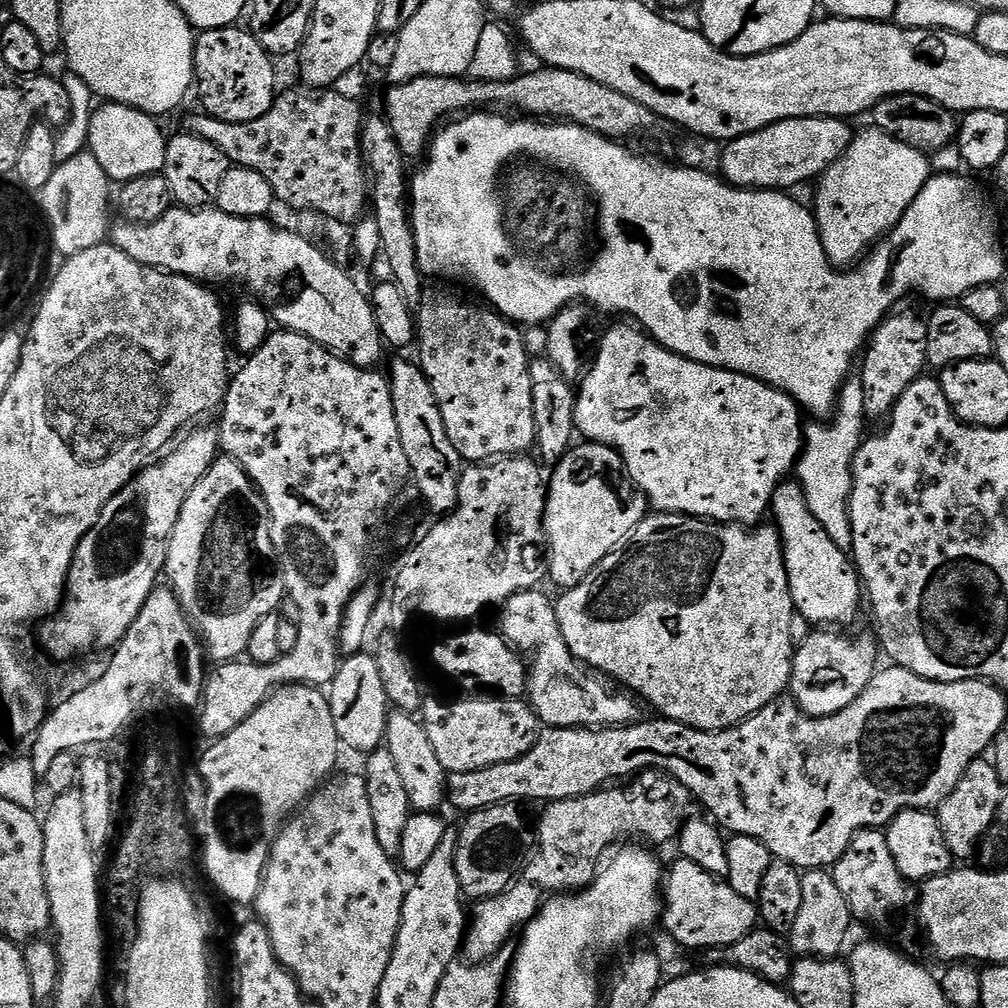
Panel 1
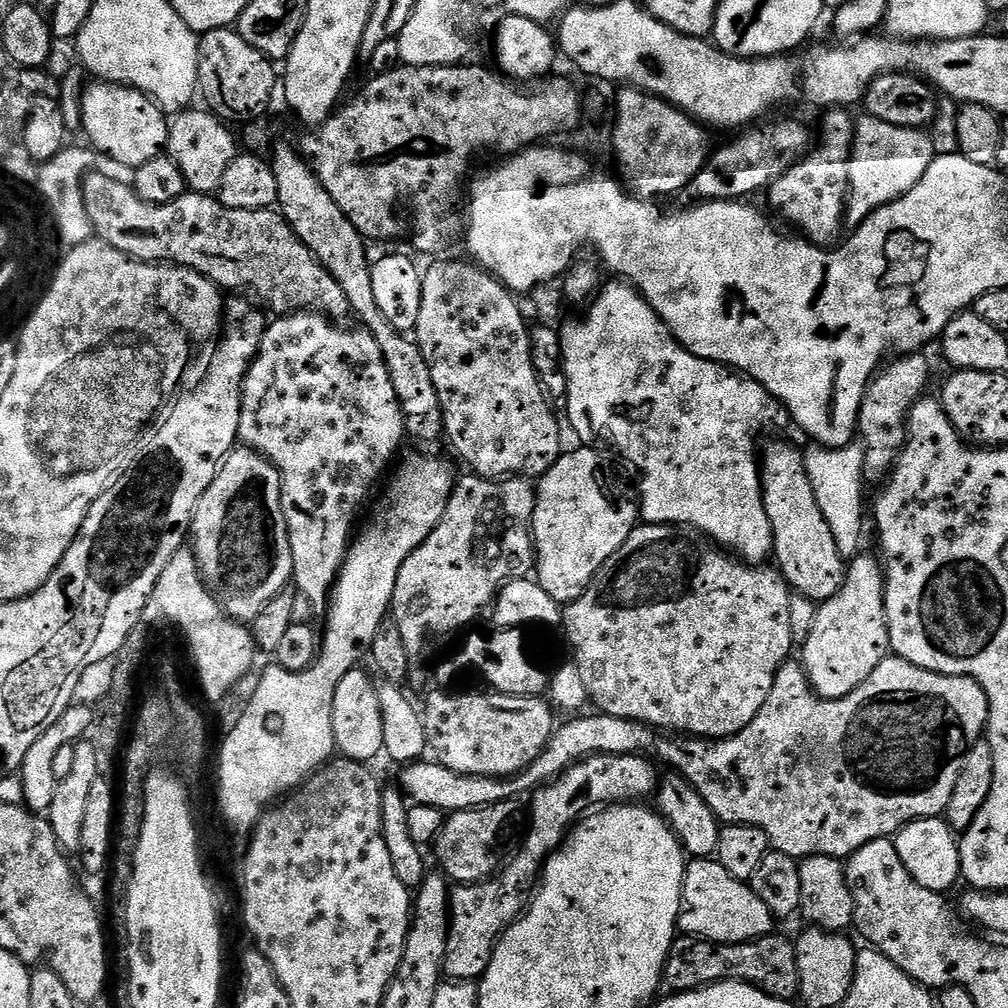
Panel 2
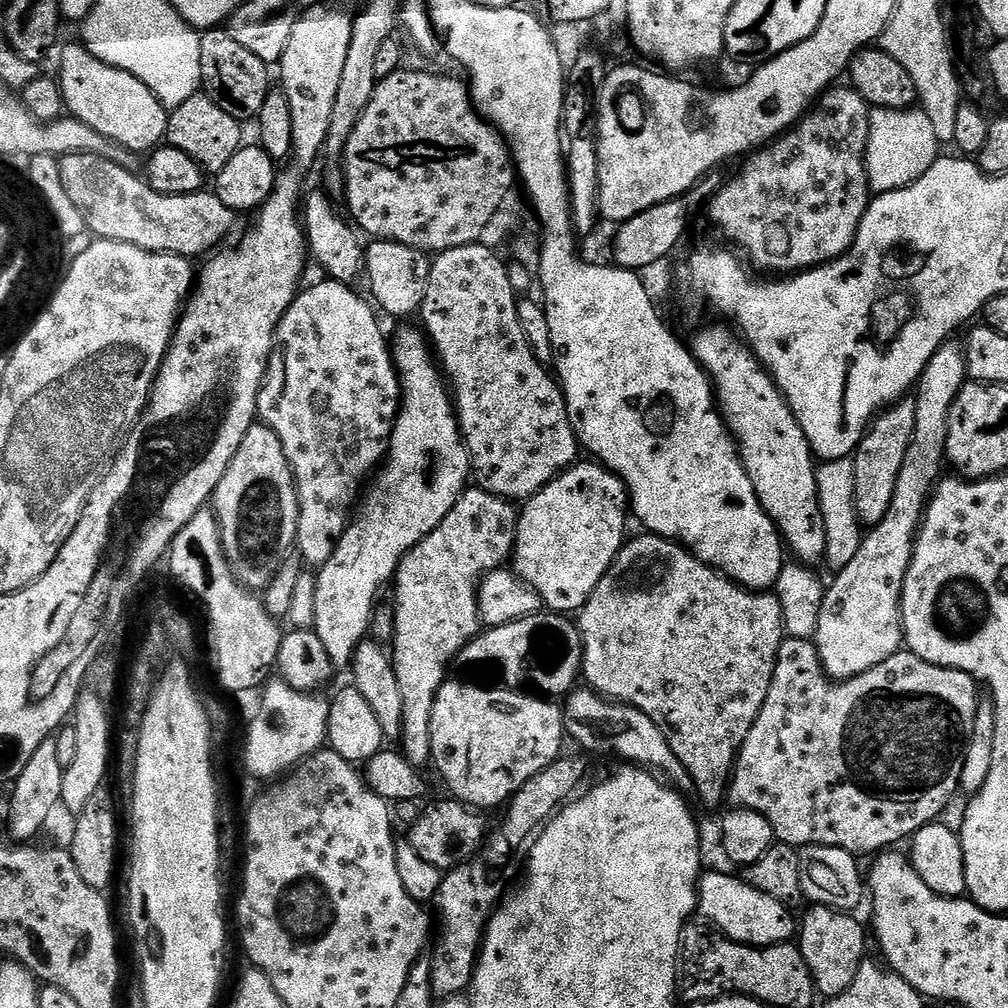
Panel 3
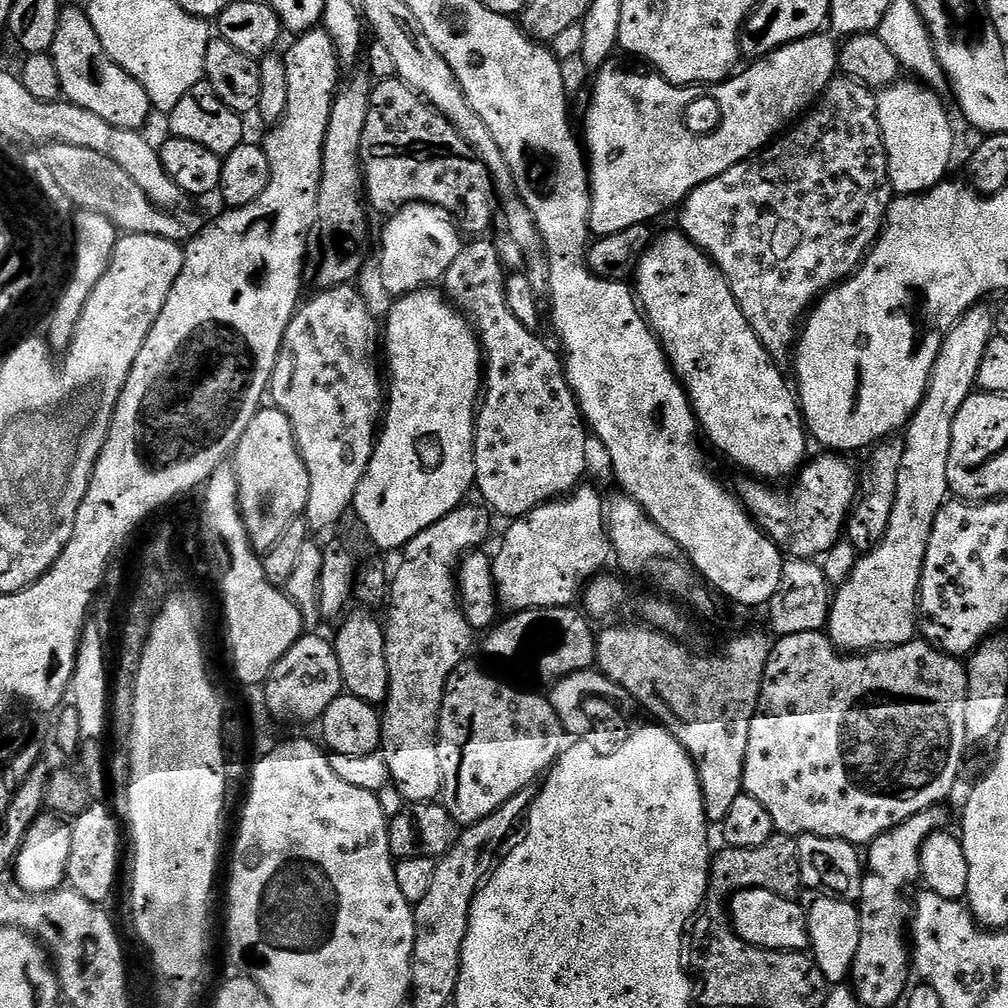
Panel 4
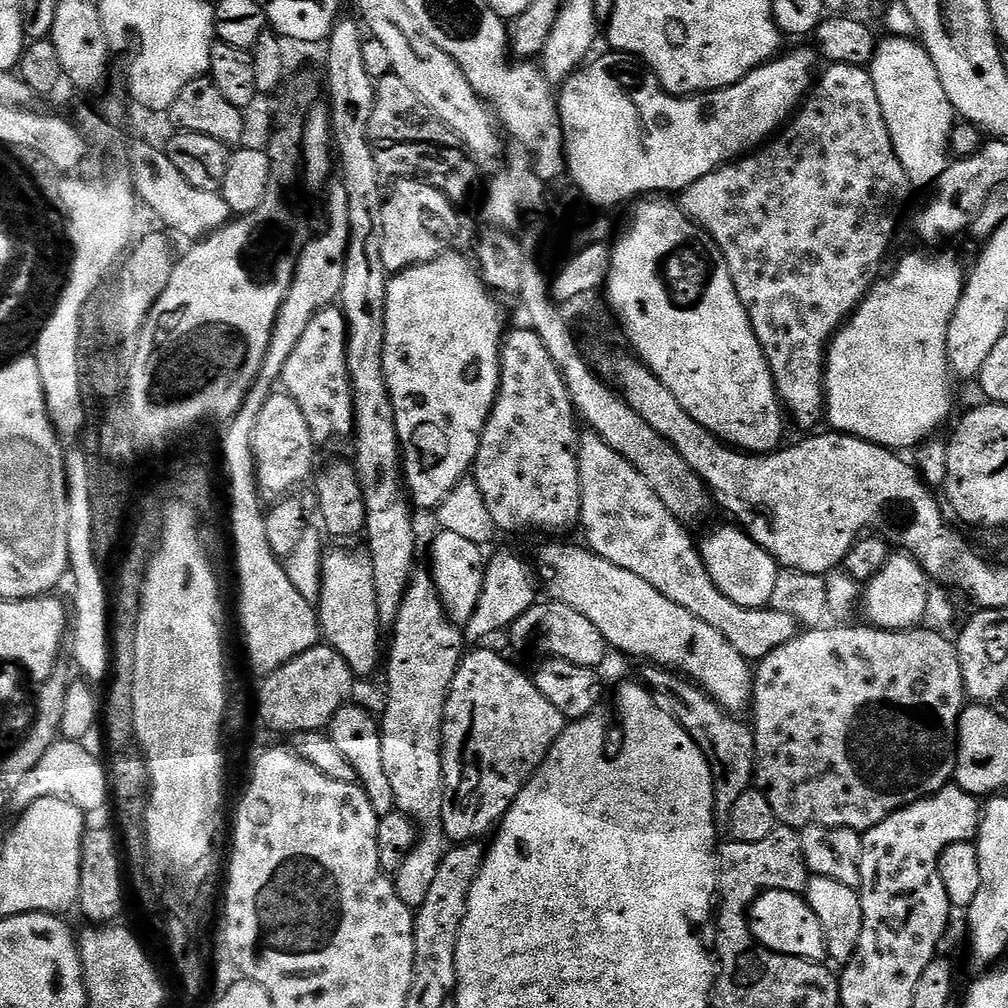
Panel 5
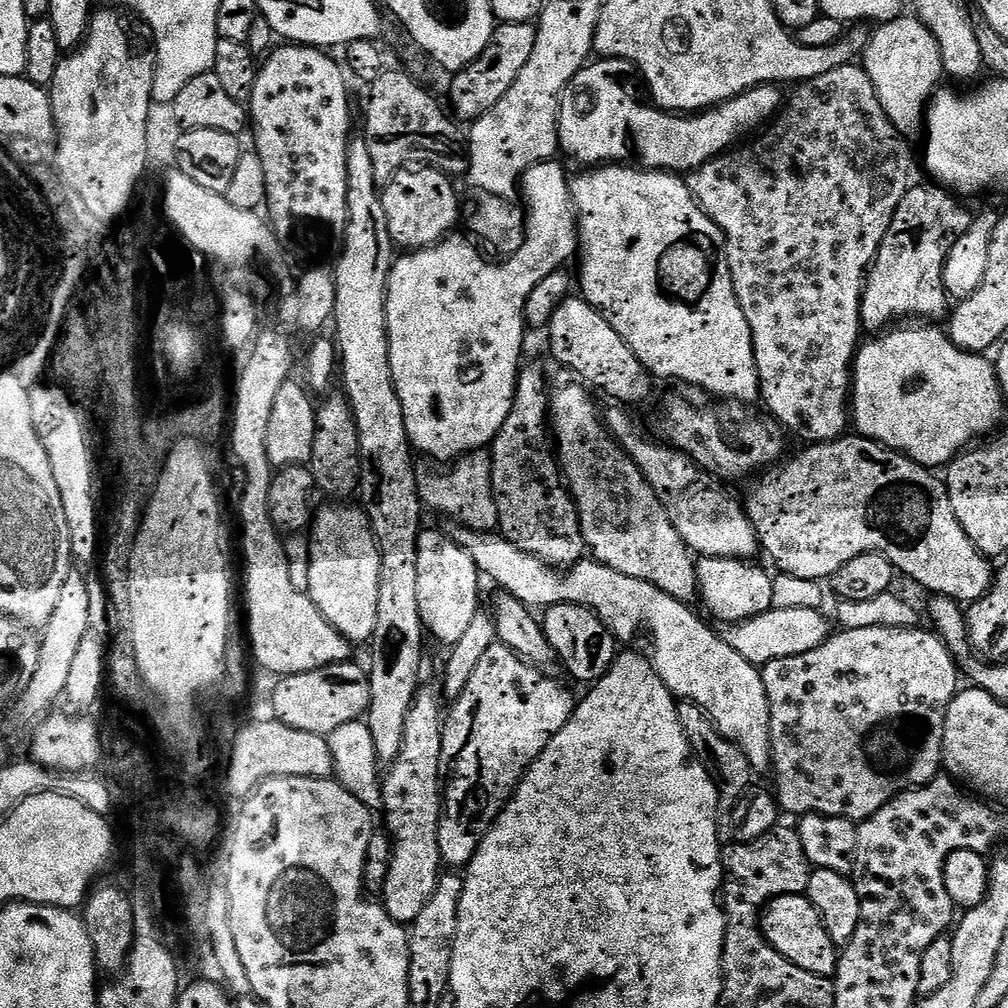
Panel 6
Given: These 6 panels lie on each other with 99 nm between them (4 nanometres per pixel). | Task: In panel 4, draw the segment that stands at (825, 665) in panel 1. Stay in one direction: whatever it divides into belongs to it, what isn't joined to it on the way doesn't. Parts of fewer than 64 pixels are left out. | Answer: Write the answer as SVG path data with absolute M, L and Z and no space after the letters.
M984 306L971 308L948 331L942 350L934 362L934 370L930 374L928 393L924 395L918 410L902 432L904 441L902 466L898 466L898 490L894 498L894 510L886 526L886 534L877 548L863 553L857 559L850 578L835 589L832 597L826 635L845 654L893 648L917 639L920 579L922 566L926 562L926 546L930 542L934 518L950 496L946 466L950 462L950 438L954 438L954 418L958 418L958 410L962 410L962 402L966 402L966 398L972 395L977 387L978 366L982 366L982 354L986 354L986 346L992 341L993 335L994 316L991 311L987 312Z

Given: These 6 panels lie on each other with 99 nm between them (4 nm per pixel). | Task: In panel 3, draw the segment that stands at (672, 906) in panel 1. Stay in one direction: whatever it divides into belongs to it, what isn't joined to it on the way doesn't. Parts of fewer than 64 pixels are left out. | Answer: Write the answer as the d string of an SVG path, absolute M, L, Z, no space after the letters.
M705 871L703 875L701 875L698 881L698 912L701 916L717 933L723 934L728 937L728 939L734 941L736 944L750 944L754 948L769 948L772 944L787 944L789 941L793 939L797 935L798 932L798 920L797 917L792 917L790 913L788 913L789 905L785 903L785 901L779 900L778 898L774 898L770 894L766 894L762 890L758 890L754 886L750 886L742 879L739 875L736 876L727 876L724 872L708 872Z

